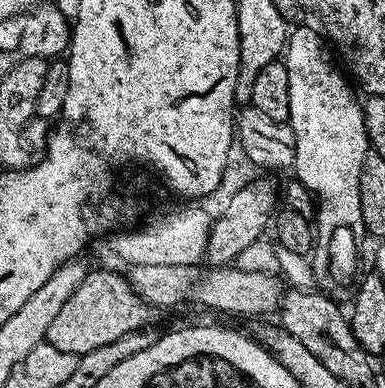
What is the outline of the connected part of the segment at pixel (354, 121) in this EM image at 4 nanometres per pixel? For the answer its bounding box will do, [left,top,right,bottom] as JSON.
[285,27,369,272]

